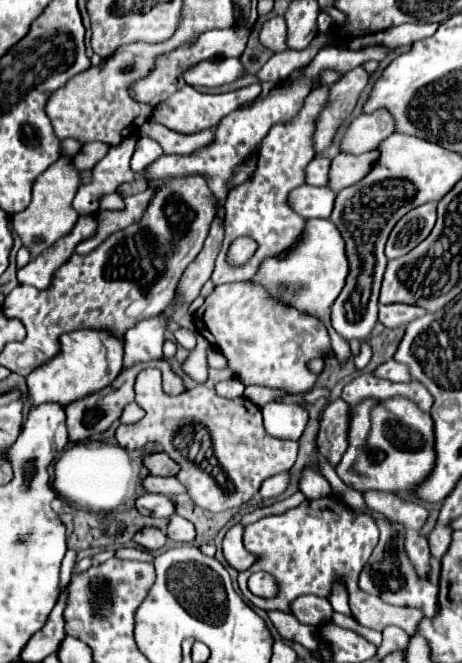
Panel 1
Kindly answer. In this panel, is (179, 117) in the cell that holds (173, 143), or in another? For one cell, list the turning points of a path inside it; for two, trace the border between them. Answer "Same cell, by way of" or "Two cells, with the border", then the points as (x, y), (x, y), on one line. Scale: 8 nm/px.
Two cells, with the border (151, 119), (180, 134), (200, 133), (202, 130), (211, 129), (212, 126), (217, 125)

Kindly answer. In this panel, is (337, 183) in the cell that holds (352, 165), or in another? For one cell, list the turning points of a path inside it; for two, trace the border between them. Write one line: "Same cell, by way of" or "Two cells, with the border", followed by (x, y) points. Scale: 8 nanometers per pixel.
Same cell, by way of (347, 176)

